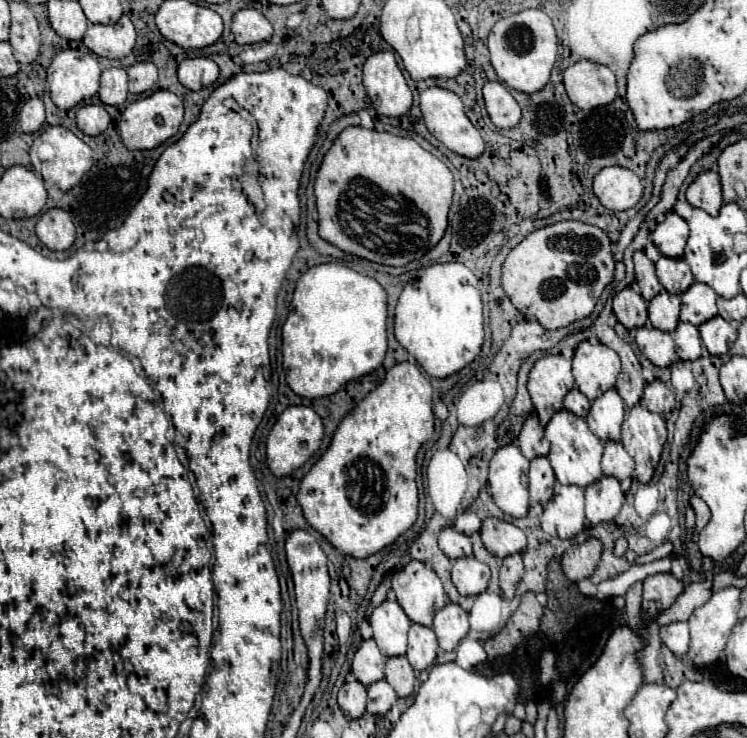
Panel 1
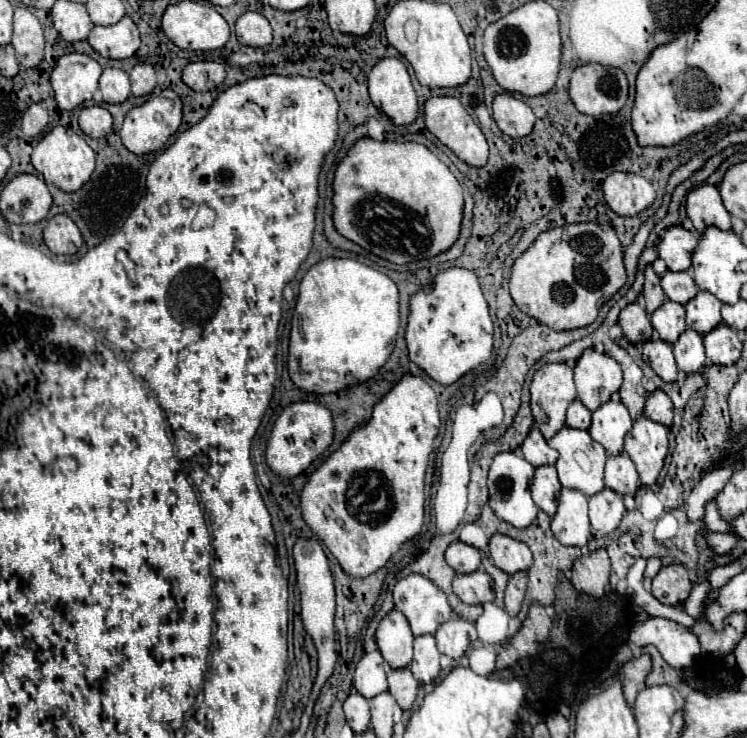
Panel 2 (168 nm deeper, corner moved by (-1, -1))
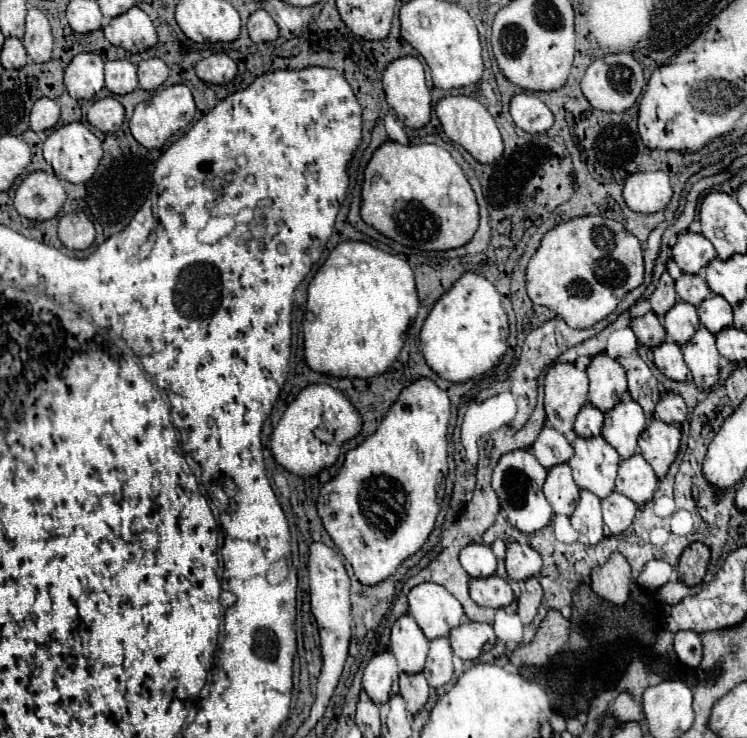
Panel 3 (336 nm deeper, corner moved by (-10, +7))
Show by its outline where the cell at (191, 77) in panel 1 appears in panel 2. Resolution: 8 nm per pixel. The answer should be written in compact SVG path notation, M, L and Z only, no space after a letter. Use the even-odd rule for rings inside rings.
M191 62L183 70L183 82L195 92L207 92L225 80L225 68L219 62Z

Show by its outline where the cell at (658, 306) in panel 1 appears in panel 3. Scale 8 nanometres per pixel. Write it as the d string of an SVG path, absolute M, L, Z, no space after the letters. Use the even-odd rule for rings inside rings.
M676 302L674 308L668 310L668 314L664 316L664 328L666 328L666 334L672 340L676 340L676 344L684 346L700 328L696 308L688 302Z

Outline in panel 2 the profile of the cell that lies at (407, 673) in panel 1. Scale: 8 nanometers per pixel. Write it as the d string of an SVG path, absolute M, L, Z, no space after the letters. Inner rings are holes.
M389 668L387 680L389 680L389 692L395 696L397 704L403 710L409 710L419 690L419 682L411 674L411 670L409 668Z

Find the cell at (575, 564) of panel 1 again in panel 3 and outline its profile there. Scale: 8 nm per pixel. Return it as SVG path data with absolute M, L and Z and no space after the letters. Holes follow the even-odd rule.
M612 554L604 566L592 570L592 590L612 602L622 606L630 596L630 564L622 554Z

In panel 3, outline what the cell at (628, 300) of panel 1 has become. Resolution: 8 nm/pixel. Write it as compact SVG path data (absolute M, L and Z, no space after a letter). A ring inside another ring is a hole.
M648 312L642 318L634 318L632 330L634 330L638 342L646 348L656 348L666 338L666 330L664 330L664 326L660 324L660 320L654 312Z

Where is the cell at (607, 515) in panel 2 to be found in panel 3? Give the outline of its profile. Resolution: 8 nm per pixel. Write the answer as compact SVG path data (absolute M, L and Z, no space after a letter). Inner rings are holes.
M612 492L608 498L602 500L604 524L608 526L610 534L614 534L614 536L622 534L624 530L630 528L636 512L638 512L638 506L620 492Z

